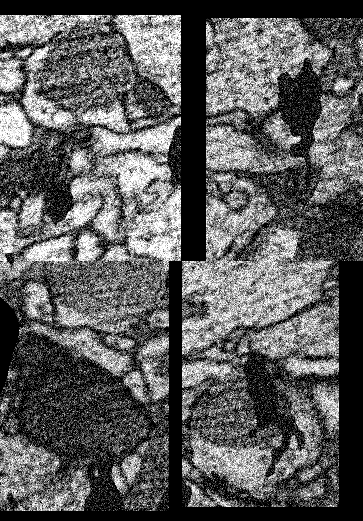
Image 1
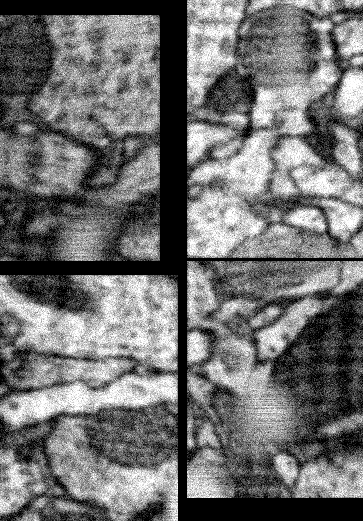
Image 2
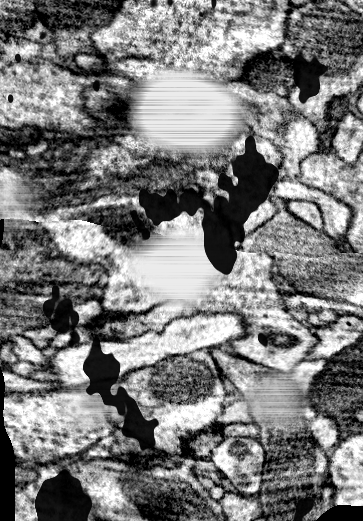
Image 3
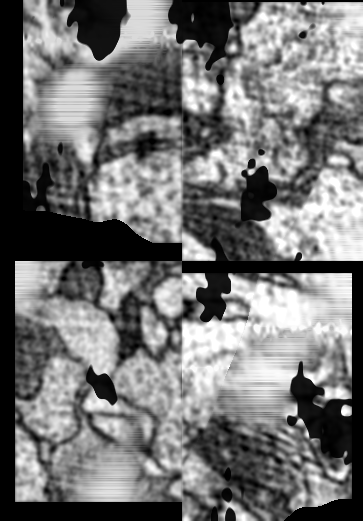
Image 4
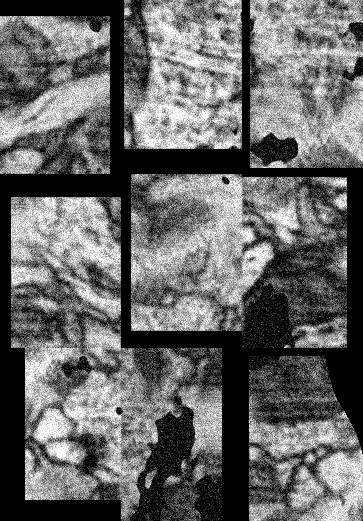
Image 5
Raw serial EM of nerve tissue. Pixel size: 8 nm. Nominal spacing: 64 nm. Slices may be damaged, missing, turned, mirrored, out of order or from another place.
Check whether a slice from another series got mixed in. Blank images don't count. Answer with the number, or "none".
none

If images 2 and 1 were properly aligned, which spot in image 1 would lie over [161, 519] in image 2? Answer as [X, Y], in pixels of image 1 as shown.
[226, 500]

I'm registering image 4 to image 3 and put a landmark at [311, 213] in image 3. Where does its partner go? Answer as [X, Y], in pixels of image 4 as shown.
[123, 427]

